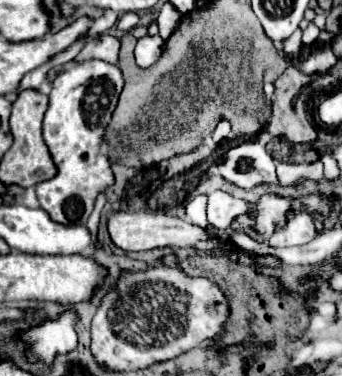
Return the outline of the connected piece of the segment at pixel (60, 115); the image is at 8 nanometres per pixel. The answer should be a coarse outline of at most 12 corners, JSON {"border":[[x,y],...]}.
{"border":[[78,62],[52,82],[42,120],[56,176],[40,206],[86,224],[114,184],[100,152],[124,80]]}

